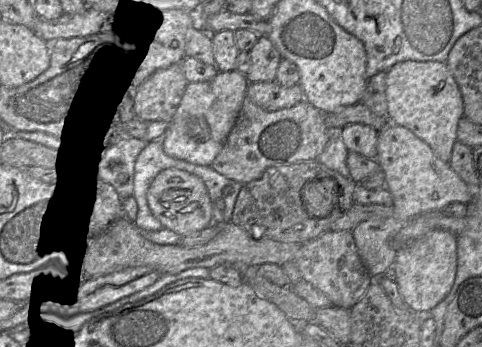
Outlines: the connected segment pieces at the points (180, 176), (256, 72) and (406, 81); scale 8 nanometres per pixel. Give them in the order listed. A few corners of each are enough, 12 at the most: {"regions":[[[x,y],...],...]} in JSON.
{"regions":[[[162,170],[147,204],[180,237],[212,224],[205,184]],[[266,35],[248,52],[249,83],[275,81],[282,59]],[[446,62],[386,72],[390,123],[449,163],[464,105]]]}

